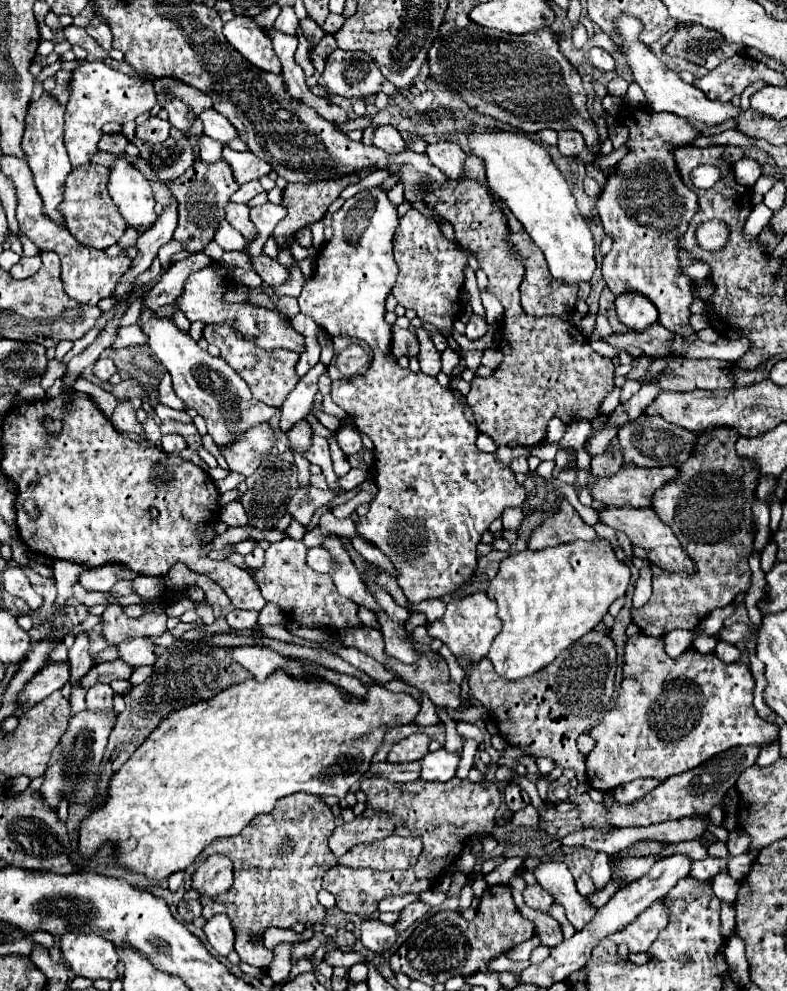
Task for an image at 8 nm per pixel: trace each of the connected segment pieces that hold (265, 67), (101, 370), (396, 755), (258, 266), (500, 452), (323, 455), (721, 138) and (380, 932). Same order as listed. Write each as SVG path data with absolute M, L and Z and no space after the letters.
M234 17L230 23L224 25L224 37L254 67L260 67L262 71L272 71L272 73L282 71L280 59L272 47L272 39L256 25L254 19Z
M98 359L94 363L94 375L102 381L108 381L116 373L116 365L112 359Z
M416 733L410 735L402 741L398 741L390 753L388 753L388 761L390 763L406 763L406 761L418 761L420 757L424 757L428 753L428 745L430 739L424 733Z
M258 255L258 257L250 257L254 271L262 277L262 281L270 287L280 287L288 281L290 271L286 267L282 267L276 259L270 259L268 255Z
M516 445L516 447L498 447L496 449L496 453L494 453L498 459L502 459L502 465L510 465L516 457L520 457L520 455L530 455L530 449L528 447L520 447L520 445Z
M314 435L314 437L312 437L312 447L310 447L310 451L308 451L306 457L308 457L310 463L320 465L326 481L334 487L334 485L336 485L336 475L334 475L334 471L332 471L332 459L330 459L328 441L322 439L322 437L318 437L318 435Z
M724 131L724 133L718 133L714 135L714 143L732 143L732 145L740 145L740 147L746 147L750 145L750 139L740 135L738 131Z
M364 919L362 927L360 927L360 939L362 939L364 947L374 953L388 951L394 945L396 937L398 937L398 933L394 931L394 927L384 925L378 919Z

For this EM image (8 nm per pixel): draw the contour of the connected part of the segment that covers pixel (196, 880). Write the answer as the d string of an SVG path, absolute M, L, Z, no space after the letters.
M212 855L200 863L200 867L192 875L192 889L200 893L200 897L218 897L226 893L232 885L232 863L226 855Z

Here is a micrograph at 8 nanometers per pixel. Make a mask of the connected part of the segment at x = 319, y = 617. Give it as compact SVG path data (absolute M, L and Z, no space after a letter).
M290 537L274 542L266 549L264 565L258 571L254 571L254 581L258 583L262 597L266 601L278 603L292 621L296 621L304 627L338 631L344 627L360 625L360 619L356 615L356 603L352 603L350 599L344 599L336 591L336 587L328 575L312 571L304 563L306 551L308 549L302 541L296 541Z

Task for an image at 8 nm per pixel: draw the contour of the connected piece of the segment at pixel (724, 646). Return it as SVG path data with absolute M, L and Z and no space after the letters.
M718 641L714 653L716 653L724 663L738 663L738 661L742 661L742 651L740 651L736 645L726 643L726 641Z

